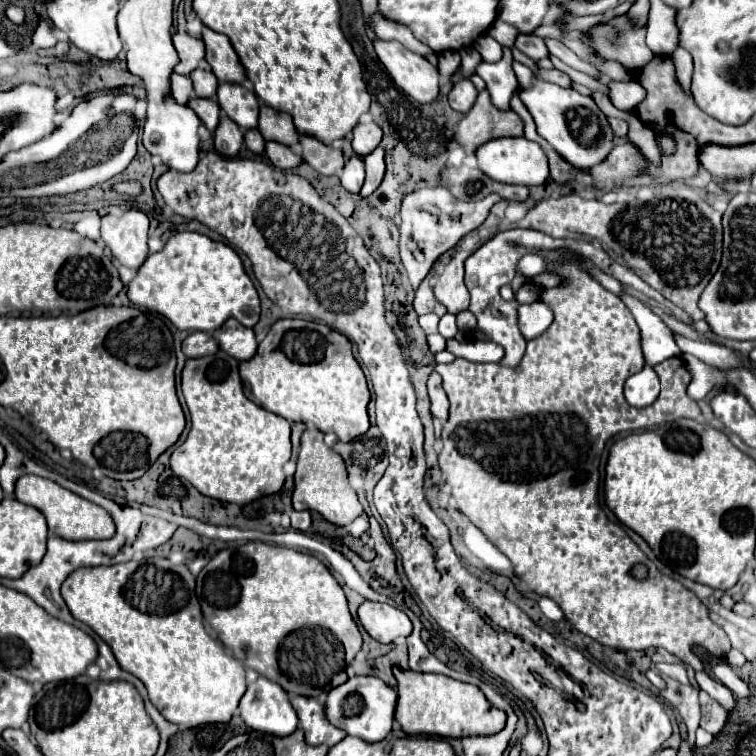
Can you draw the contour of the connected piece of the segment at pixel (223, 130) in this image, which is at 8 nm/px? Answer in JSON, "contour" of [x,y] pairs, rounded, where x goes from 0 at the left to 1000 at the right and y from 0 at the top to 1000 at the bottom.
{"contour":[[[292,152],[292,163],[287,165],[287,173],[282,179],[284,179],[284,197],[292,205],[311,208],[316,202],[321,192],[321,176],[313,168],[313,163],[308,163],[303,155]]]}

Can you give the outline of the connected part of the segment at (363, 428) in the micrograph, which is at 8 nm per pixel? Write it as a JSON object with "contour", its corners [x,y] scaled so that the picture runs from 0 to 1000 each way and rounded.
{"contour":[[[369,422],[358,430],[353,446],[343,454],[337,472],[316,480],[316,496],[321,504],[321,515],[329,530],[343,538],[377,552],[380,557],[417,560],[425,570],[440,570],[454,586],[464,586],[467,581],[483,575],[488,570],[488,512],[483,507],[483,496],[464,467],[464,454],[448,438],[440,438],[435,430],[398,422]]]}

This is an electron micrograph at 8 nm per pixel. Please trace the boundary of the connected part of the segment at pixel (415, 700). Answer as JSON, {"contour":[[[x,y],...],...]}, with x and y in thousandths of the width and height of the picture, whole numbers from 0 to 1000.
{"contour":[[[520,882],[520,890],[525,896],[528,917],[522,951],[530,956],[538,972],[567,970],[607,978],[618,972],[652,972],[668,962],[671,954],[668,940],[652,935],[631,906],[602,901],[589,893],[533,888],[530,882]]]}

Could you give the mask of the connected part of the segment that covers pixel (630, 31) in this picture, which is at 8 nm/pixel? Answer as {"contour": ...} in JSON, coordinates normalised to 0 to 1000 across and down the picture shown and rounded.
{"contour":[[[808,22],[806,30],[782,38],[790,49],[784,52],[784,62],[800,78],[813,78],[824,83],[835,94],[851,91],[861,78],[861,67],[853,60],[853,38],[837,36],[837,30],[824,22]]]}

